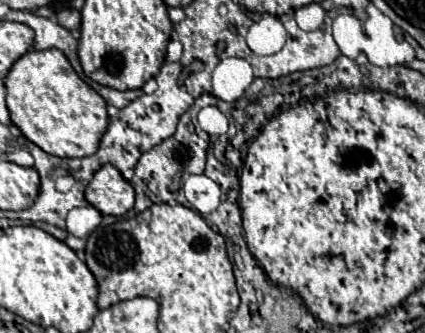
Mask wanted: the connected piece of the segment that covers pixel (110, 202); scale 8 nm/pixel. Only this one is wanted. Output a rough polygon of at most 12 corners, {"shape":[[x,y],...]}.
{"shape":[[107,163],[85,199],[103,215],[125,215],[135,189]]}

